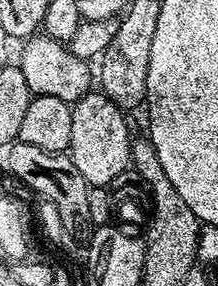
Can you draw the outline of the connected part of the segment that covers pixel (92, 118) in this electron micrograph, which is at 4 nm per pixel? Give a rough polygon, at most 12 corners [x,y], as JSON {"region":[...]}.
{"region":[[102,90],[72,106],[73,165],[92,188],[132,166],[128,116]]}

